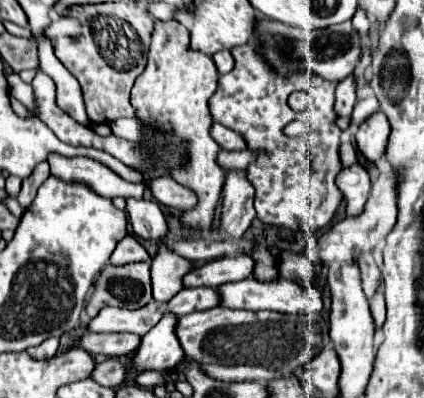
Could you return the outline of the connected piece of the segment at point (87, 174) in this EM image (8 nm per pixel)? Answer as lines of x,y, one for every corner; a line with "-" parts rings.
49,155
51,175
61,177
61,181
71,181
71,185
87,185
101,197
133,197
143,199
145,185
143,183
129,183
113,173
103,163
89,159
89,157
63,157
63,155

